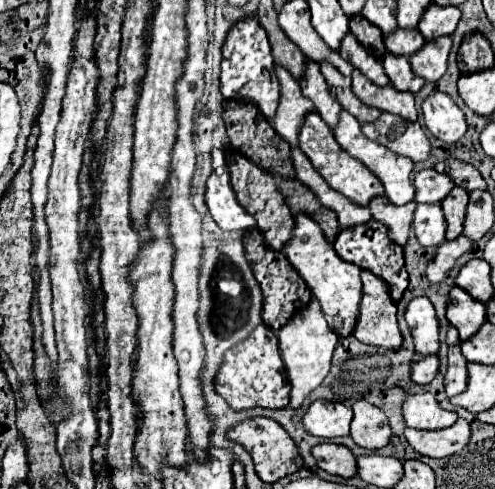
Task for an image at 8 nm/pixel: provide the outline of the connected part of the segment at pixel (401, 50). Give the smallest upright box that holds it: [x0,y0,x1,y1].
[385,29,425,57]

